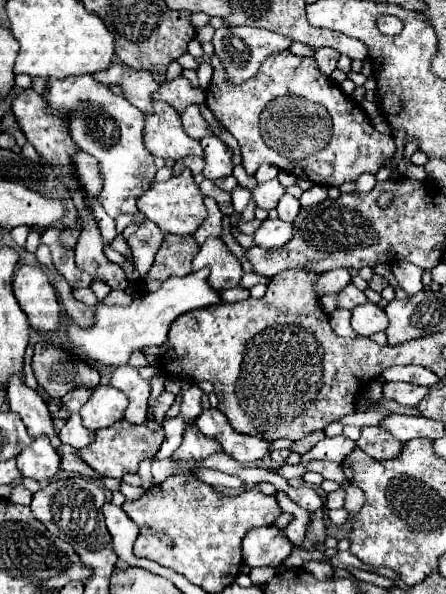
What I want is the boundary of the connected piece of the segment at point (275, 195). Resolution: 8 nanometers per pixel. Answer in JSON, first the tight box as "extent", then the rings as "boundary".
{"extent":[248,178,286,210],"boundary":[[[278,178],[274,180],[268,180],[268,182],[262,182],[262,184],[256,184],[254,188],[248,188],[256,206],[258,208],[264,208],[264,210],[272,210],[276,208],[278,200],[284,196],[286,188],[278,182]]]}

